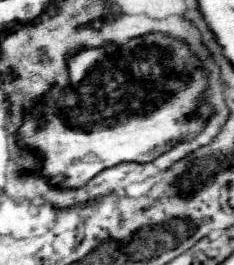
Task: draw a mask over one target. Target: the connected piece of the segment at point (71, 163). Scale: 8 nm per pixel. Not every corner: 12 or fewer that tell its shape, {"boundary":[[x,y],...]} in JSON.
{"boundary":[[166,34],[82,48],[20,146],[84,186],[206,126],[208,74]]}

